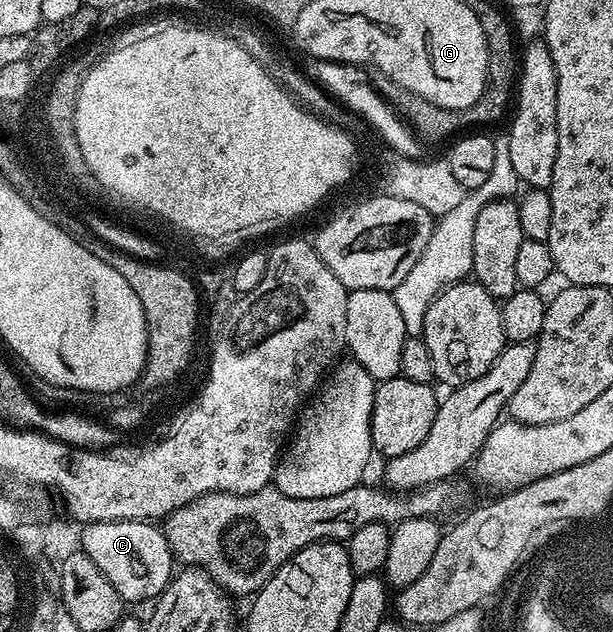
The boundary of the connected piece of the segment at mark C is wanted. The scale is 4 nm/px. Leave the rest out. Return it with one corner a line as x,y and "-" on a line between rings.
92,521
82,528
81,552
101,569
101,575
113,583
124,602
150,602
171,584
171,548
158,524
150,521

